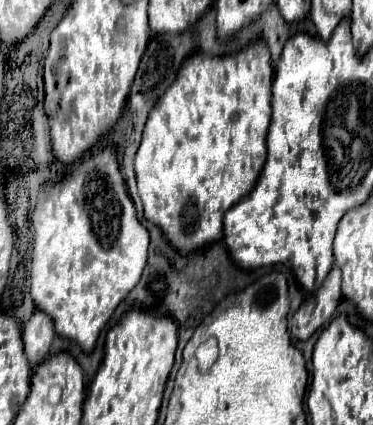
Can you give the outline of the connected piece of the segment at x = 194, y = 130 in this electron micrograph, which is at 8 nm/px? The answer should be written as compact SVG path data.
M253 40L237 54L227 56L199 52L183 62L175 82L151 110L135 156L137 190L145 218L159 226L177 250L191 252L219 240L223 236L225 212L255 186L267 156L265 136L271 122L271 82L273 64L263 40Z

